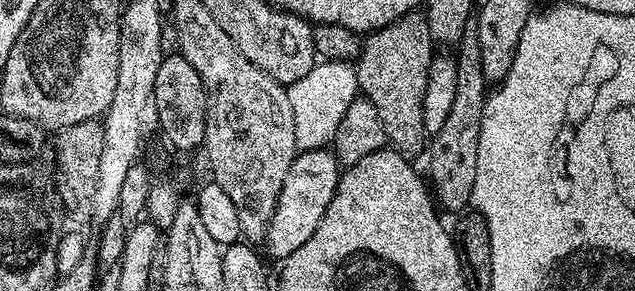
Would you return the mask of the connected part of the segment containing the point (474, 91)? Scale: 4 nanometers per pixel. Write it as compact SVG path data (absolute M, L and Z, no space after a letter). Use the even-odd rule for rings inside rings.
M467 32L461 37L461 41L455 47L455 57L457 59L455 100L451 103L451 112L447 115L443 128L439 128L439 132L432 135L428 143L427 178L431 183L431 193L436 205L442 211L461 212L473 200L475 164L479 160L479 132L487 97L487 83L483 76L483 60L479 57L479 40L476 33Z

